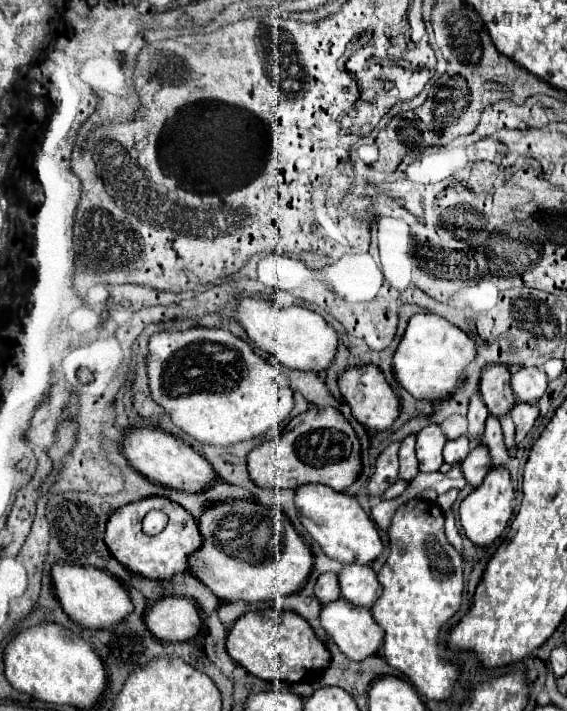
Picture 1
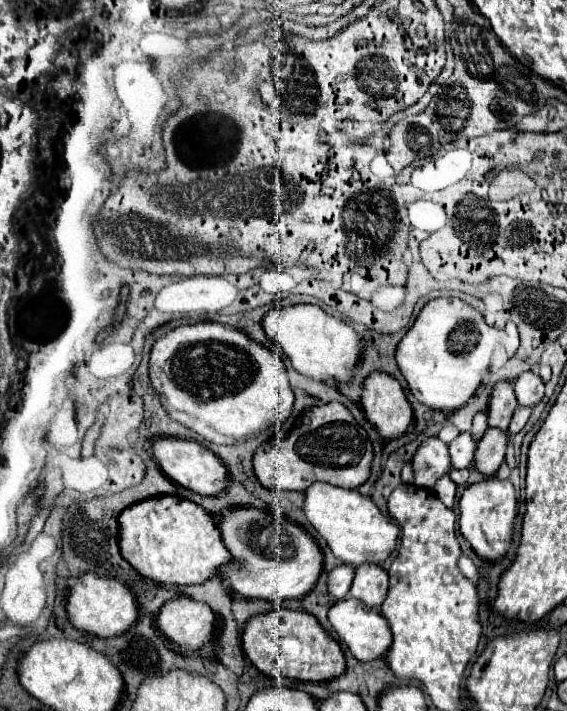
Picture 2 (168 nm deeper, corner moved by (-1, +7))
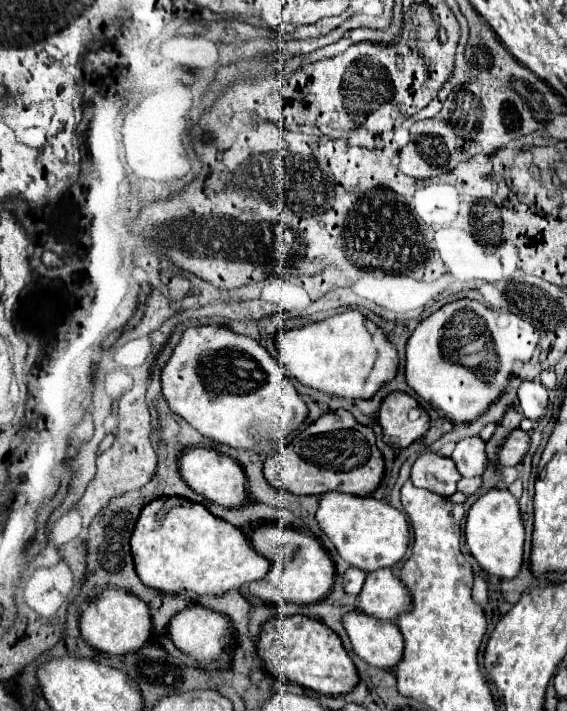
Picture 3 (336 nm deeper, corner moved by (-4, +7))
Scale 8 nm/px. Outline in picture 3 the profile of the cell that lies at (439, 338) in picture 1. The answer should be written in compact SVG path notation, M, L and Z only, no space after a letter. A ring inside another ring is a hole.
M458 299L424 319L408 339L406 381L424 401L428 401L434 409L440 409L444 417L452 423L472 423L480 415L484 415L492 403L500 399L512 375L514 363L528 363L536 345L538 331L518 315L510 311L492 311L472 299ZM478 349L490 349L496 355L500 355L500 359L472 359L472 355L478 353Z

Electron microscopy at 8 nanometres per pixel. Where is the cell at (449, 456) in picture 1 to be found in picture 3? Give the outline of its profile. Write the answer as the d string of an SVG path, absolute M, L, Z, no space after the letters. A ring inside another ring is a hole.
M466 437L456 443L452 461L456 463L456 469L460 471L462 477L476 477L484 473L488 465L484 447L486 443L480 437Z

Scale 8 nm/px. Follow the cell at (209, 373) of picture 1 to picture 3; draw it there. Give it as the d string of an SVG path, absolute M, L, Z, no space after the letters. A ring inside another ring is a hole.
M218 325L188 327L182 333L180 343L174 347L170 361L162 371L162 393L170 409L186 423L190 423L196 431L216 443L236 449L252 449L264 439L280 441L296 431L308 417L308 407L294 389L292 381L282 371L280 361L274 359L254 339L236 335L234 331Z

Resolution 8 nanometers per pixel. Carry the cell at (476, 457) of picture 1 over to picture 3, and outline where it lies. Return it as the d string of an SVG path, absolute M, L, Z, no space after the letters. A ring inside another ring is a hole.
M516 429L500 447L500 453L498 453L500 467L518 465L528 453L528 449L530 449L530 435L524 433L522 429Z

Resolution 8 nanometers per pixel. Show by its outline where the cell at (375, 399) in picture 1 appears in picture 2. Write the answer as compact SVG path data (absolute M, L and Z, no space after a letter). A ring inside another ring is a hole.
M373 371L363 381L361 407L383 439L399 437L413 421L413 409L399 381L383 371Z

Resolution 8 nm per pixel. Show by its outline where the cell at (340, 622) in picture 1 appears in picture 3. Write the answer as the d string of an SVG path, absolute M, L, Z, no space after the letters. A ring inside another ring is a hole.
M352 611L344 615L344 627L356 655L368 665L394 669L394 665L402 661L404 639L396 623L368 617L362 611Z

